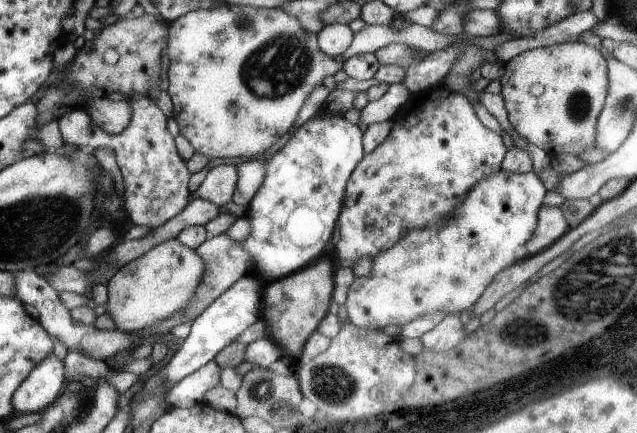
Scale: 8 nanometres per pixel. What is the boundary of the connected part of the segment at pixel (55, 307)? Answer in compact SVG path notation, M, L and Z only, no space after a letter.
M32 269L16 271L12 273L13 286L11 290L14 296L23 304L31 305L38 310L37 320L41 323L43 330L52 338L56 338L65 349L69 351L79 351L89 358L105 361L109 357L117 355L120 351L127 351L134 340L129 333L119 329L97 329L84 324L73 324L72 316L58 299L56 290Z

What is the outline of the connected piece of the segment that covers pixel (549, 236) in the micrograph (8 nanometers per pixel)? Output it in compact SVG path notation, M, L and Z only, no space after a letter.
M542 205L538 210L537 228L524 246L524 254L531 256L553 245L562 234L570 229L561 209L556 206Z

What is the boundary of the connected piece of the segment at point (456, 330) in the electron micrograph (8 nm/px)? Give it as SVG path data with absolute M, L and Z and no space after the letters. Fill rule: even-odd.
M445 315L430 331L419 337L425 351L440 353L449 351L461 338L465 330L461 328L458 315Z

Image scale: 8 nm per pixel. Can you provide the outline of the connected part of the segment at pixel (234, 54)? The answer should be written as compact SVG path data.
M251 4L243 5L217 5L207 8L199 8L192 11L187 11L175 20L170 22L170 41L167 45L167 56L169 59L169 67L166 72L168 86L167 93L172 102L172 117L178 124L178 134L184 136L194 152L203 154L210 162L214 162L218 158L249 158L257 154L263 154L271 144L278 138L279 134L283 136L287 132L287 128L293 124L295 114L299 112L303 100L307 98L307 94L316 86L319 86L325 76L333 76L337 70L341 69L341 64L337 64L335 60L331 60L330 56L323 54L319 50L317 34L310 33L302 27L302 23L298 19L293 18L290 14L284 13L283 10L277 9L262 9L253 7Z

